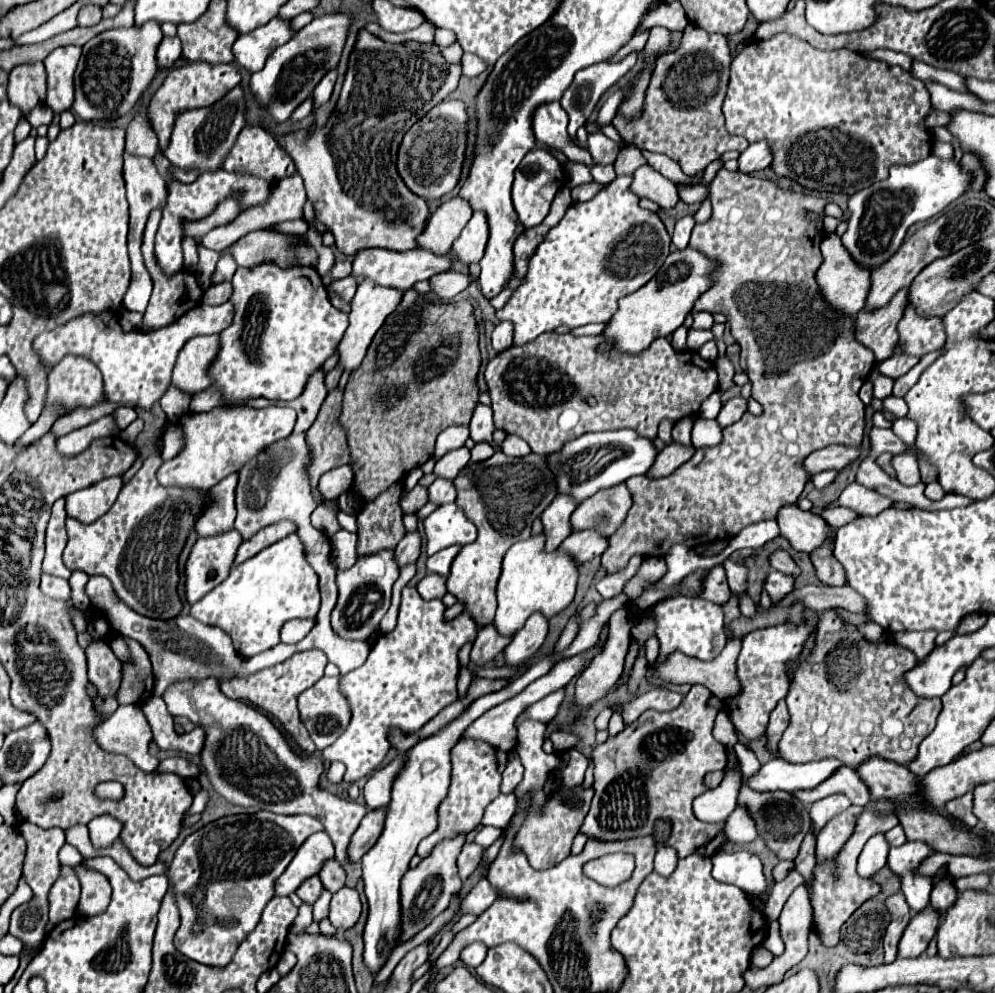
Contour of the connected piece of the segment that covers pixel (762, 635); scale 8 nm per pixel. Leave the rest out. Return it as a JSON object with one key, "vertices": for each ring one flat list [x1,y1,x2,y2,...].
{"vertices":[[782,623,752,631,744,637,742,651,738,655,738,671,736,671,742,683,742,693,734,699,728,699,726,707,730,707,730,719,734,727,740,729,748,741,756,741,766,733,770,711,776,707,778,699,784,699,788,693,790,675,786,663,794,661,800,655,812,631,814,627,806,623]]}

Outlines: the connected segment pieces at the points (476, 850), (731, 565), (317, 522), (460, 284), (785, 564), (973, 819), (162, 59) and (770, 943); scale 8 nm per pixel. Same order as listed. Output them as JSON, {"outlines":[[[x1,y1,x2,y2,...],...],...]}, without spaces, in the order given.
{"outlines":[[[466,843,458,855,458,871,460,871,460,879,466,879,478,865,482,859,484,847,476,845,476,843]],[[726,560,723,562,728,582,746,582,747,569,741,563]],[[318,505,318,509,312,513,312,525,320,527,324,533,336,533,342,529,336,513,328,507,322,507,322,505]],[[448,271,446,275,436,275,434,279,430,279,432,291,440,299,454,299,456,295,460,295,464,289,468,289,476,281,478,279,470,273,454,273,454,271]],[[778,549,772,557,770,557,770,565,780,571,780,573,788,573,788,575,794,575,794,579,800,575,800,567,790,559,790,555,782,549]],[[966,793,958,799,948,801,946,809,950,815,960,819,964,825,978,825,978,817,972,813,972,793]],[[164,37,162,43,158,45,156,49,156,61,158,61,158,67,166,69,166,67,172,67,178,57,182,53,182,47,180,47,180,39,178,37]],[[772,921,770,927,768,927,768,937,766,937,766,949,772,951,774,957,782,955,784,951,784,943,780,939,780,933,778,933,778,921]]]}

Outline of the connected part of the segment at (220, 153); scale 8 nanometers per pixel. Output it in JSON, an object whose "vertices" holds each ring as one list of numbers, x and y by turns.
{"vertices":[[238,85,226,97,222,97,220,101,216,101,210,107,178,113,176,121,174,121,174,131,172,131,170,143,162,153,176,167,182,167,182,169,198,167,202,173,216,171,222,167,222,159,234,145,234,141,244,125,246,125,246,99,244,99,242,87]]}

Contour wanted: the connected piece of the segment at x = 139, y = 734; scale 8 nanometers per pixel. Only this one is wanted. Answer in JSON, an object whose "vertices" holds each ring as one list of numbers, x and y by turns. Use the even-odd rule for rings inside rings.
{"vertices":[[120,705,114,715,96,729,96,739,104,751,130,757,142,771,150,773,160,765,160,761,148,753,152,731,140,705],[126,743,130,743,128,749,124,749]]}

